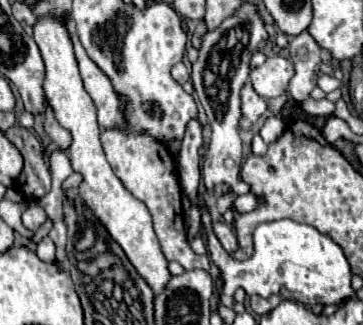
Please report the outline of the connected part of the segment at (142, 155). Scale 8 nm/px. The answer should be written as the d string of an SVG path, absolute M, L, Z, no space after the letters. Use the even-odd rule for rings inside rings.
M131 126L103 130L101 144L113 172L123 182L123 186L135 198L147 204L153 216L155 234L161 242L161 250L165 258L177 260L185 270L193 270L193 268L209 270L209 264L211 264L209 258L205 254L195 254L185 238L185 218L183 218L183 206L181 206L181 186L177 178L177 164L171 152L167 150L167 146L149 134L135 132Z

